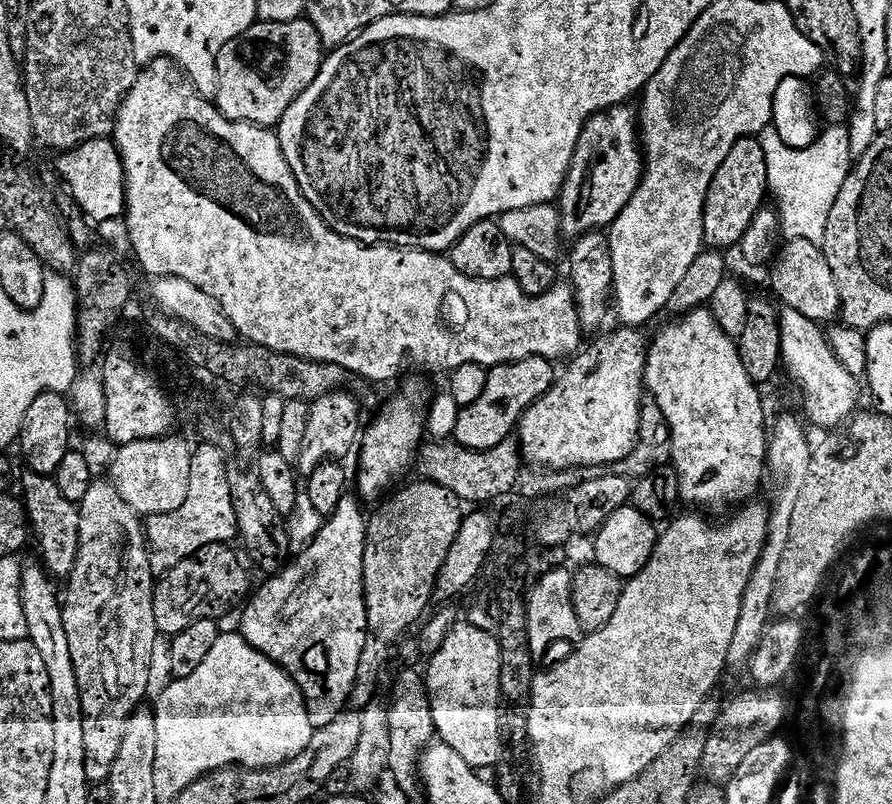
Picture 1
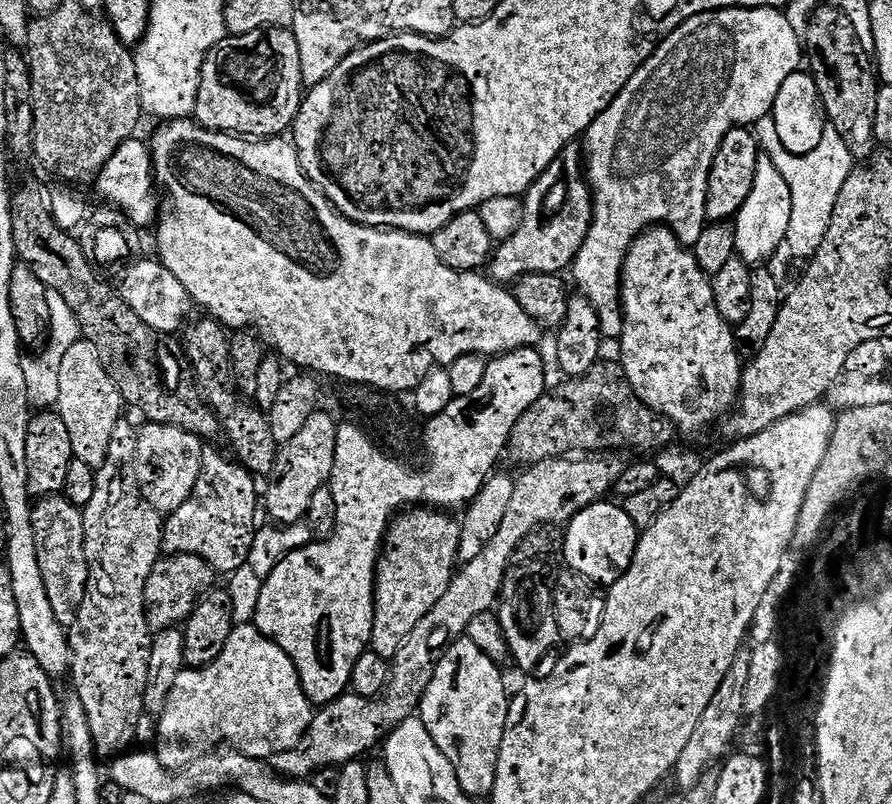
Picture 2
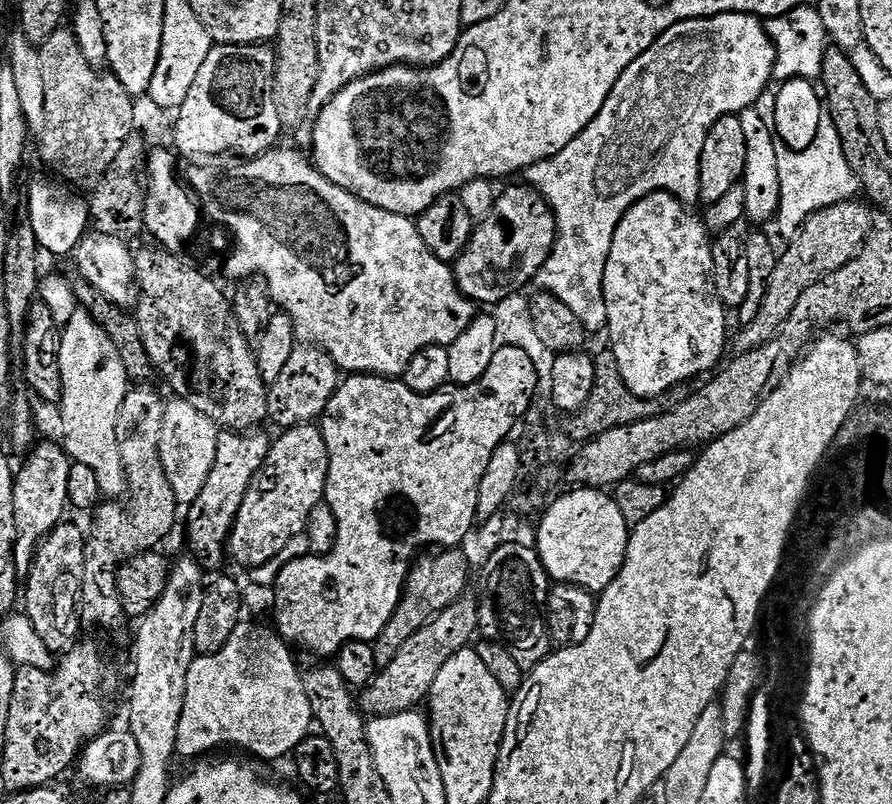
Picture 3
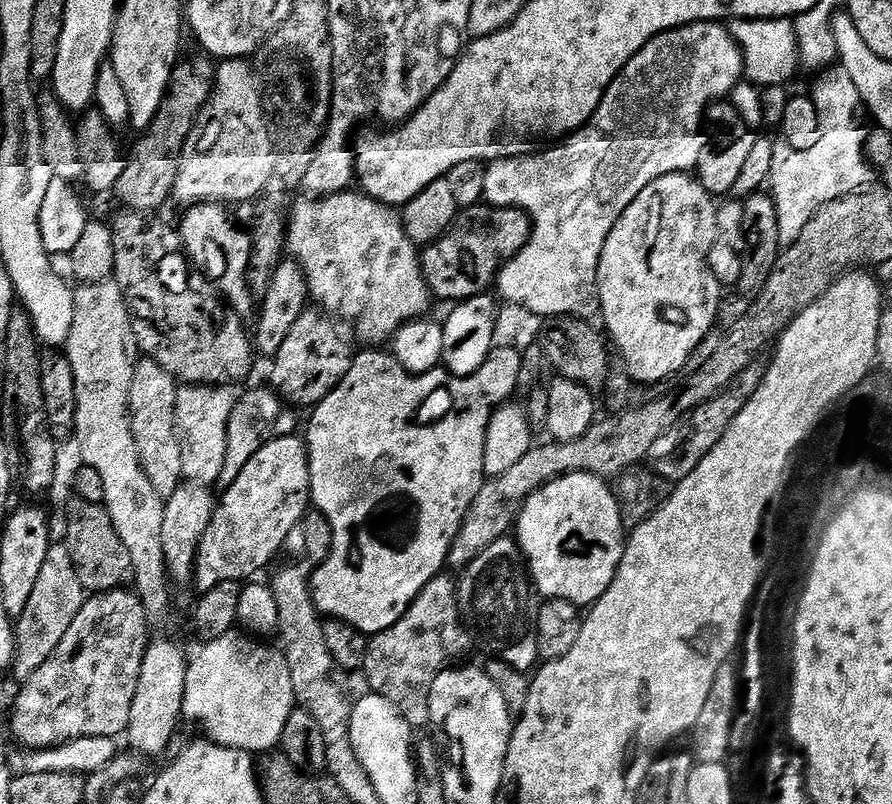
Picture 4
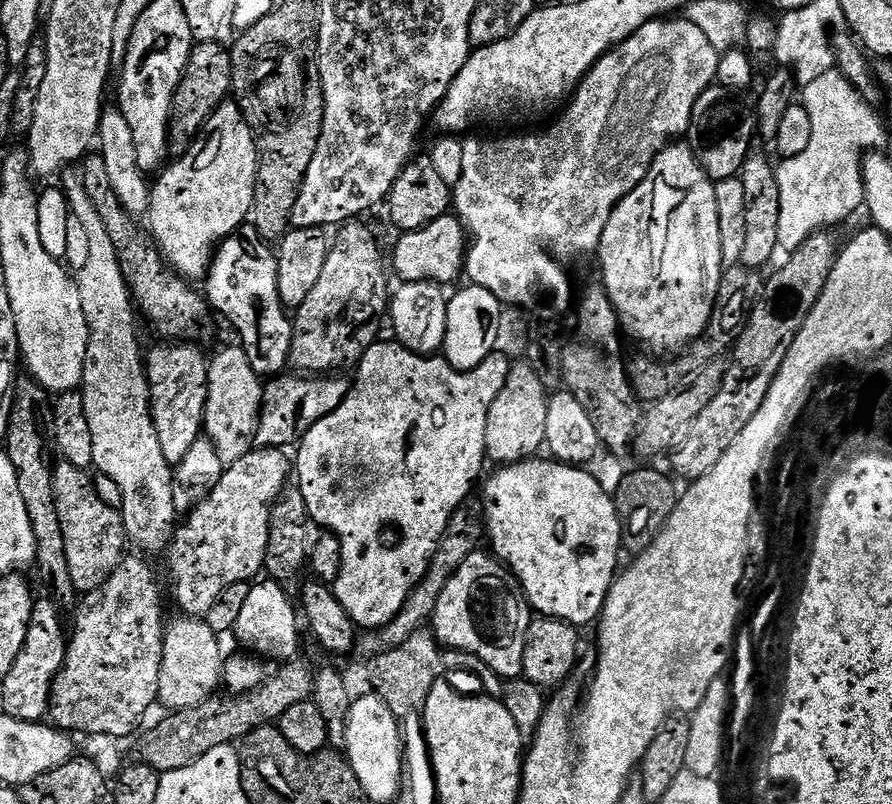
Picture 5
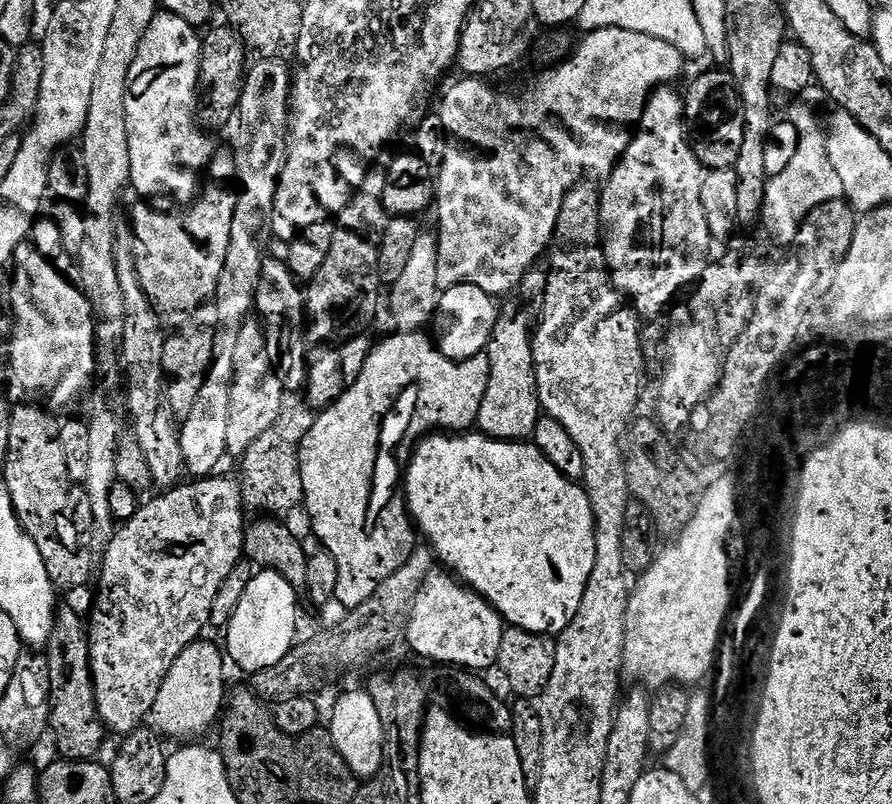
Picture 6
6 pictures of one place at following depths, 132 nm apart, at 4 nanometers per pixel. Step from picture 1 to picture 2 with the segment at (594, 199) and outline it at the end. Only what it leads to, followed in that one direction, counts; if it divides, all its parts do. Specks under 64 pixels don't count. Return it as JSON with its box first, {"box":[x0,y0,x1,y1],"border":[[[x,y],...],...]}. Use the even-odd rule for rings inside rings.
{"box":[490,142,592,286],"border":[[[573,142],[563,148],[558,158],[528,187],[522,201],[524,213],[520,224],[513,236],[495,249],[490,261],[491,279],[501,286],[514,285],[527,272],[560,274],[571,269],[592,225],[592,190],[582,179],[581,145]]]}

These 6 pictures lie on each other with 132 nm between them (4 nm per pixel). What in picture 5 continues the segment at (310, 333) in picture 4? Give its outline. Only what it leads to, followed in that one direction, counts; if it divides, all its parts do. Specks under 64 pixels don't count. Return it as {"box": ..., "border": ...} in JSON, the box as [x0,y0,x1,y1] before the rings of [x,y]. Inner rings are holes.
{"box":[288,218,390,374],"border":[[[353,218],[339,225],[340,233],[331,241],[322,275],[306,302],[295,309],[288,358],[291,367],[301,373],[332,374],[347,364],[356,366],[381,335],[380,319],[385,319],[390,308],[389,273],[385,253],[380,253],[375,234],[364,222]]]}

